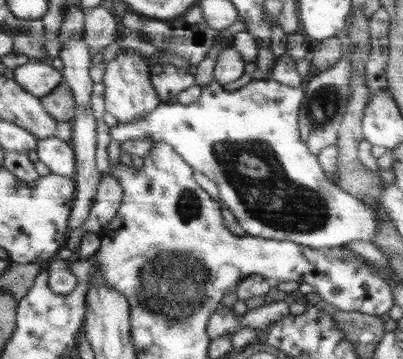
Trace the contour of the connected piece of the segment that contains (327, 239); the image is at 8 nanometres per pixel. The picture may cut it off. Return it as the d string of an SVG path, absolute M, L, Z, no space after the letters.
M261 77L254 79L248 85L236 89L236 91L225 91L222 85L218 84L215 80L210 81L207 85L201 87L201 94L198 100L194 103L184 105L176 101L160 104L154 110L148 113L147 117L140 116L132 122L118 122L117 125L110 129L110 139L116 142L124 142L128 139L142 140L148 138L149 141L153 140L155 143L162 142L170 145L182 160L186 161L193 170L200 171L206 175L218 186L220 192L220 201L222 205L226 205L232 212L232 215L237 219L238 223L244 229L248 236L258 236L262 238L270 238L276 240L293 241L300 245L307 245L309 248L335 248L336 246L346 246L354 240L372 241L372 236L376 236L378 232L378 219L376 212L372 209L372 205L352 197L350 193L346 193L344 189L334 182L330 182L326 177L322 167L320 167L317 157L308 152L306 145L301 141L300 131L298 131L298 110L304 101L303 87L289 87L272 80L270 77Z

